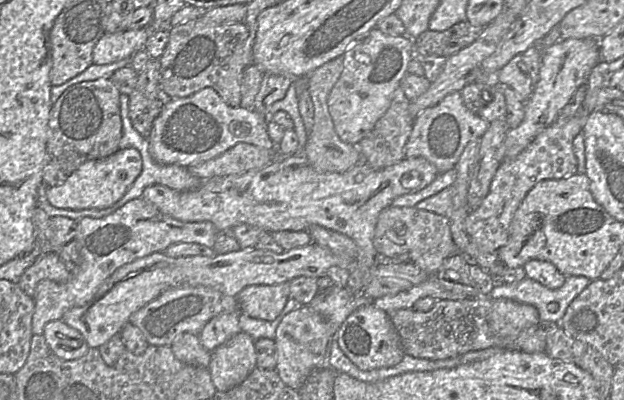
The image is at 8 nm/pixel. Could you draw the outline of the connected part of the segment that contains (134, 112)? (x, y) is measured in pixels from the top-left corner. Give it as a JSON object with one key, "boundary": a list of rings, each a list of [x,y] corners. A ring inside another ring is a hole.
{"boundary":[[[137,90],[129,95],[129,118],[141,136],[148,139],[153,121],[161,113],[164,105],[165,98],[149,99]]]}

